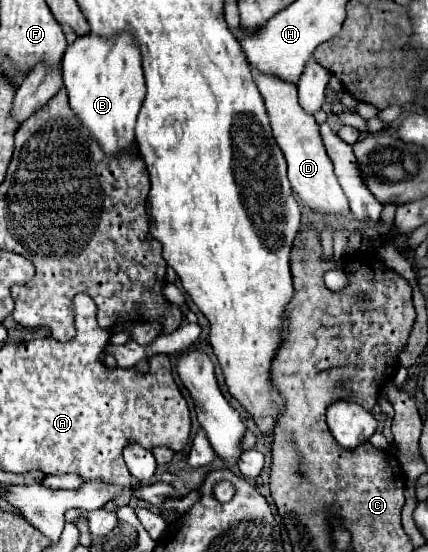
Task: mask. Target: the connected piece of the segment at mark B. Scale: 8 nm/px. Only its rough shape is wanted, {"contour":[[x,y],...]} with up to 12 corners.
{"contour":[[132,34],[78,36],[70,106],[106,154],[134,142],[146,86]]}

